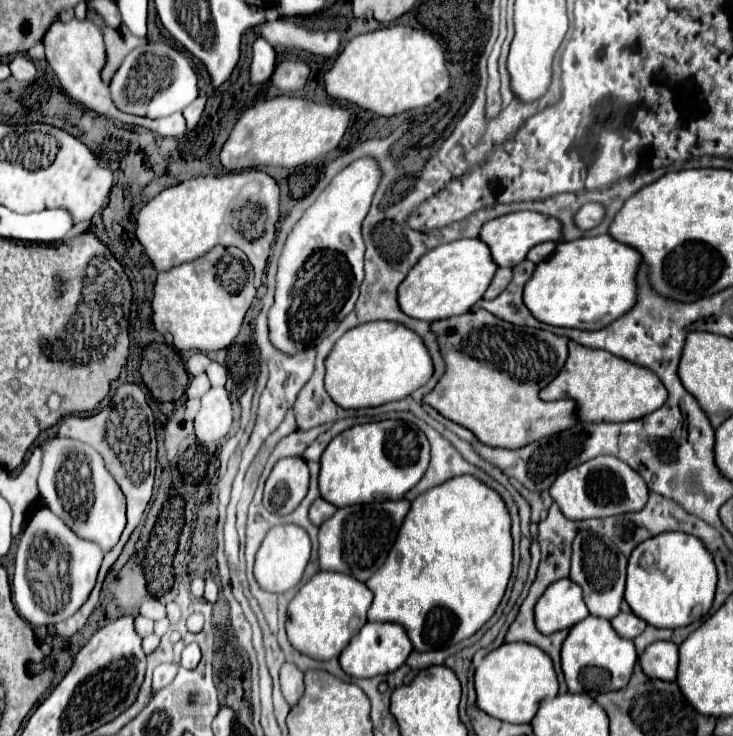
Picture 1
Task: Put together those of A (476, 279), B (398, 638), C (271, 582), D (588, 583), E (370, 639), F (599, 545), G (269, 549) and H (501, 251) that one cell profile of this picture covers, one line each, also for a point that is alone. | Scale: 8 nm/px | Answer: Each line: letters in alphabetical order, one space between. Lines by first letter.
A
B E
C G
D F
H

